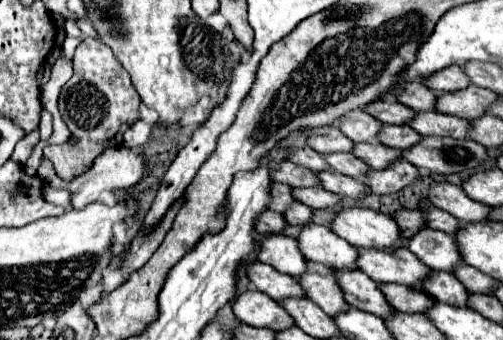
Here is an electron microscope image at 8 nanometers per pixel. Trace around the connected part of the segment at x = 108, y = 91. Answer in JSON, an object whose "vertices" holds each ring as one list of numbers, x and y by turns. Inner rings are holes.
{"vertices":[[92,37,82,39,82,43,76,47,74,75,62,87,58,107,72,135,78,135,80,139,78,145,51,144,43,150,44,156,52,162,56,173,64,181,72,181,86,173,94,159,140,119,140,99,134,95,126,69,114,59,110,47]]}

